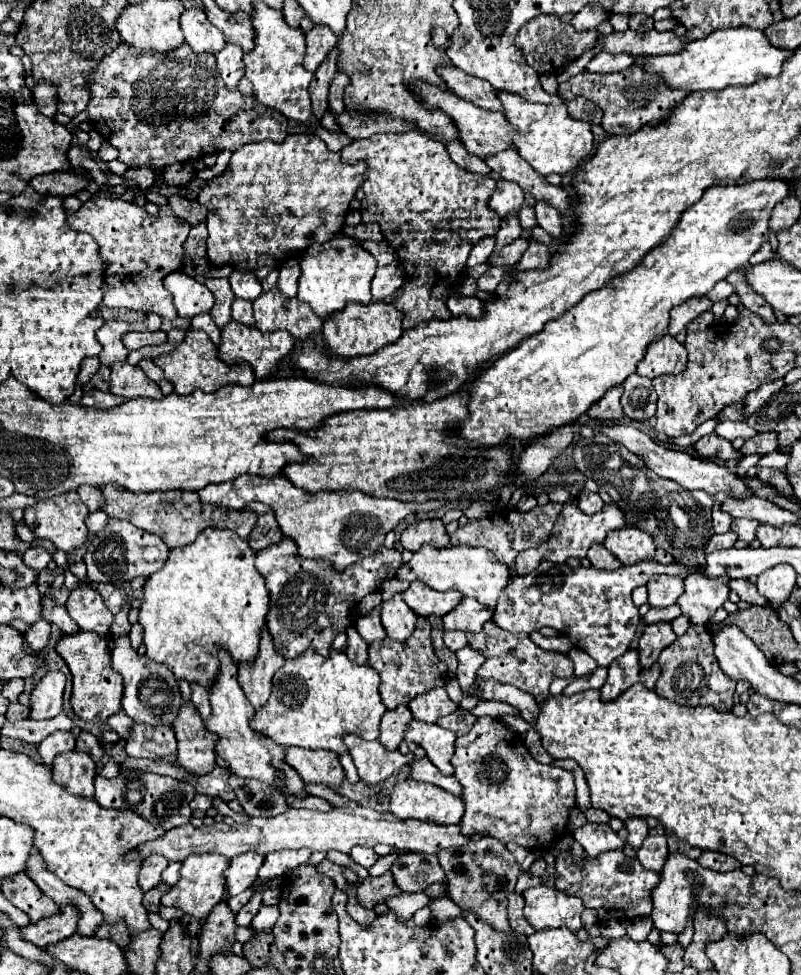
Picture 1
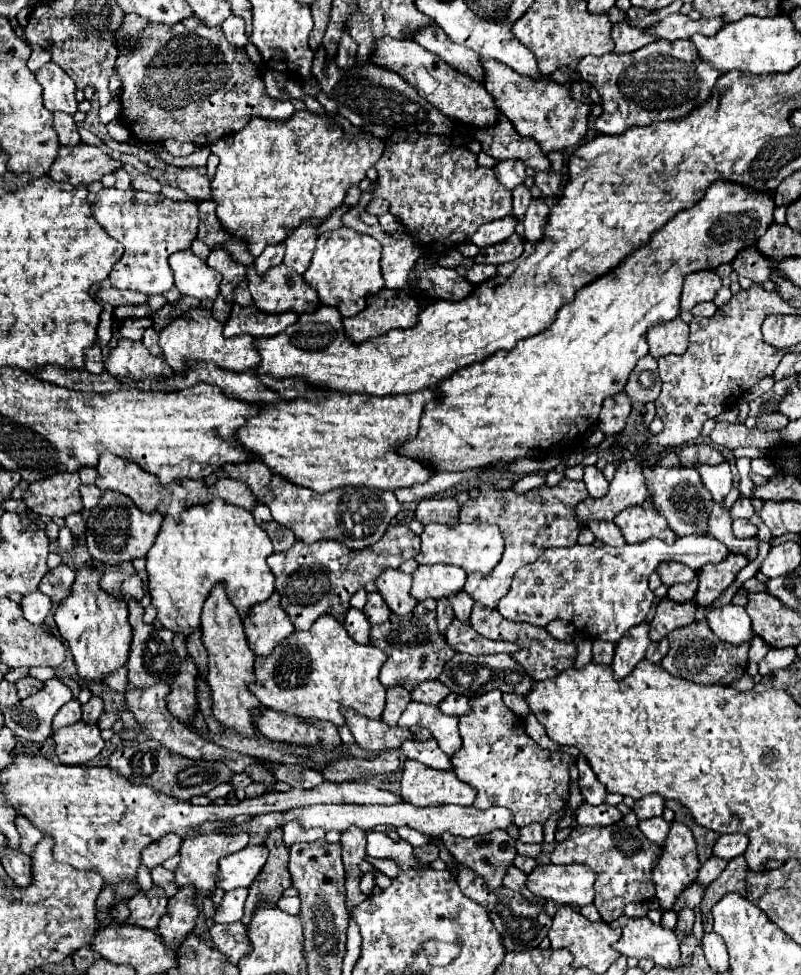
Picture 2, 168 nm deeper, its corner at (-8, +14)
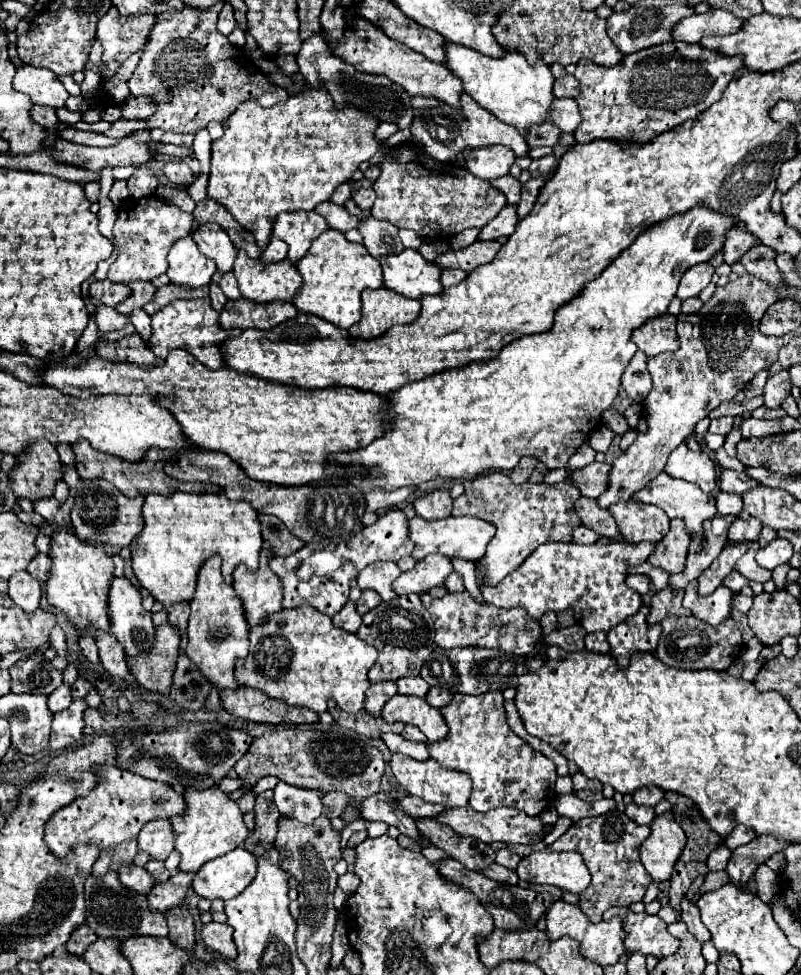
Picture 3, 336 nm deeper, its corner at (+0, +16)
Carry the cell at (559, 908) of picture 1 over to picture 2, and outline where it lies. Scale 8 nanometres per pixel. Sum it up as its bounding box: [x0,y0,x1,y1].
[527,864,595,908]

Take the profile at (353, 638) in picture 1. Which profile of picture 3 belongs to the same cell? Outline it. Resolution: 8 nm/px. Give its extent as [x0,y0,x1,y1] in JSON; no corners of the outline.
[333,600,361,632]

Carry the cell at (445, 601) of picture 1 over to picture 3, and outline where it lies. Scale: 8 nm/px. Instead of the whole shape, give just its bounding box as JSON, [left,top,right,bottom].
[393,554,453,596]

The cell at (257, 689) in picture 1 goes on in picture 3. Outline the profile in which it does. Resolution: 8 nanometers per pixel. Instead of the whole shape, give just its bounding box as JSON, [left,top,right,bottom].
[233,544,283,626]

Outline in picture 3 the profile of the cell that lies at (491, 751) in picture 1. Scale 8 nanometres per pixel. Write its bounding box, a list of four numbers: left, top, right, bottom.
[429,690,557,816]

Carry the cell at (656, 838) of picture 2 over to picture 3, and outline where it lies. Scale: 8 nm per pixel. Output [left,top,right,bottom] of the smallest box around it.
[625,804,655,826]

